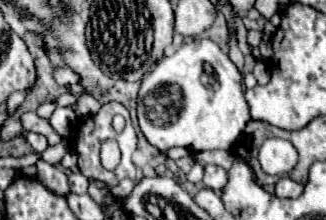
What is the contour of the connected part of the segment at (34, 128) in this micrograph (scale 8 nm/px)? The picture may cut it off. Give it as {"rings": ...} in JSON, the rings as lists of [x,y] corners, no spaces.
{"rings":[[[25,112],[25,114],[21,116],[21,124],[23,124],[23,130],[27,130],[27,132],[39,132],[39,134],[47,136],[49,144],[57,144],[57,142],[61,140],[61,138],[53,132],[53,128],[49,126],[49,122],[43,120],[43,118],[39,118],[35,112]]]}

